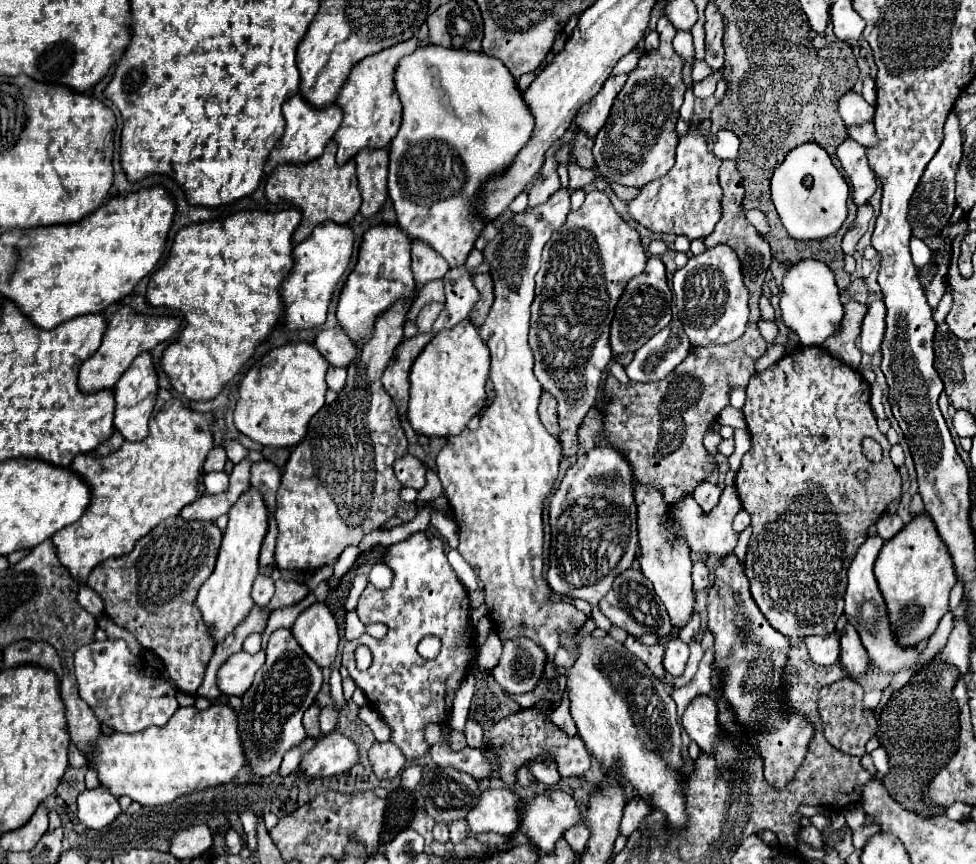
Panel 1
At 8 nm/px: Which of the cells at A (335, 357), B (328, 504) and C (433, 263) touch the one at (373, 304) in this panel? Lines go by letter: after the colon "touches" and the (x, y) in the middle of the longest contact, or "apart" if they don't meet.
A: touches (347, 334)
B: touches (378, 316)
C: touches (411, 264)

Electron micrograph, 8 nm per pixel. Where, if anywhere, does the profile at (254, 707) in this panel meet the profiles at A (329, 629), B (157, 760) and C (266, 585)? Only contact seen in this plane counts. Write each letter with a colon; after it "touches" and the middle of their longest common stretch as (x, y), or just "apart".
A: touches (304, 651)
B: touches (240, 739)
C: apart

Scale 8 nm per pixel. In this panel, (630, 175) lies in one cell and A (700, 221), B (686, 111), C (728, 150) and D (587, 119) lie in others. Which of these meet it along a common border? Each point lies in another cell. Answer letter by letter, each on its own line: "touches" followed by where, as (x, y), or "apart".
A: touches (667, 171)
B: touches (683, 99)
C: apart
D: touches (612, 106)

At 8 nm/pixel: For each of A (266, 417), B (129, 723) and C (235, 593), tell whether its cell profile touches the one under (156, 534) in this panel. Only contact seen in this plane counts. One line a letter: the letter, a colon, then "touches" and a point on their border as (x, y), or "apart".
A: apart
B: touches (170, 680)
C: touches (200, 588)

